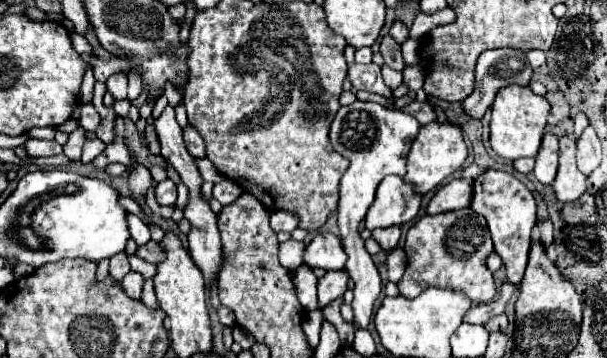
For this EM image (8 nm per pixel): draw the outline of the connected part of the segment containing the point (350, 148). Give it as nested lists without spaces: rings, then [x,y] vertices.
[[[355,101],[347,107],[339,107],[329,139],[337,153],[341,153],[345,159],[351,161],[349,169],[345,171],[341,183],[339,183],[339,205],[337,205],[337,219],[341,229],[341,241],[343,249],[349,255],[345,269],[349,271],[353,283],[355,283],[355,299],[353,299],[353,311],[355,311],[355,323],[357,327],[367,327],[373,313],[373,303],[381,293],[381,277],[377,273],[377,267],[371,259],[371,255],[363,247],[363,239],[359,237],[359,223],[365,219],[367,209],[371,207],[375,199],[377,185],[383,181],[383,177],[395,173],[405,175],[405,163],[411,149],[411,143],[419,131],[419,123],[415,117],[401,113],[397,109],[387,109],[379,103],[363,103]]]

